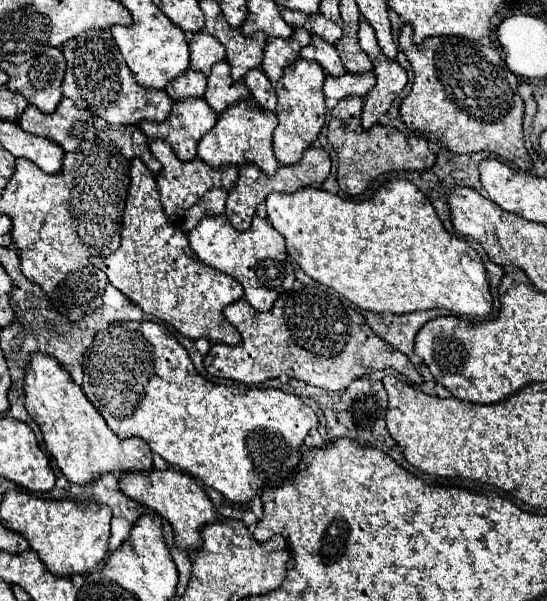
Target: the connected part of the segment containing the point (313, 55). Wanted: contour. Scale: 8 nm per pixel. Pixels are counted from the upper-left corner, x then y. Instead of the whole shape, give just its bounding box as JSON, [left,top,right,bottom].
[300,37,346,77]

